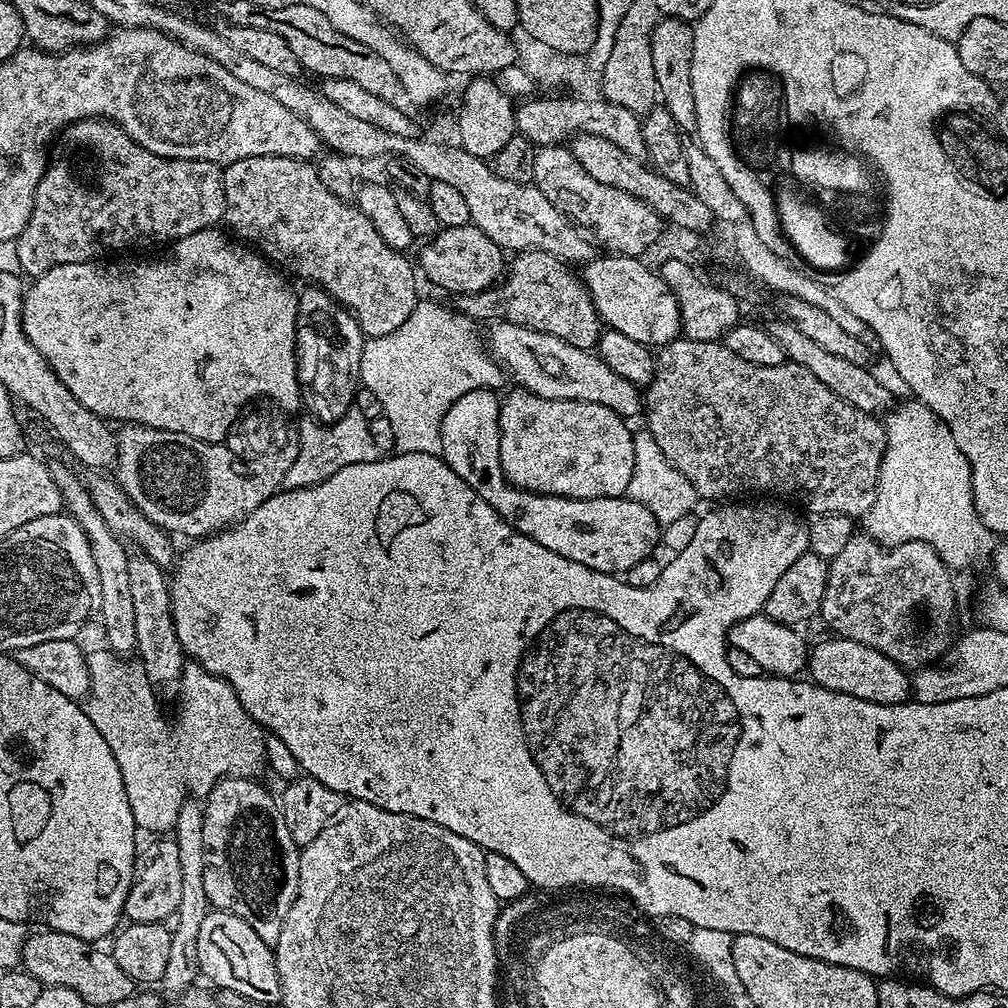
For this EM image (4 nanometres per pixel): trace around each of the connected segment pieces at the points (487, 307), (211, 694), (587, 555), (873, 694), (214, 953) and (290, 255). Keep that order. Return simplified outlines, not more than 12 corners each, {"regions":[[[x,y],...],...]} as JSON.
{"regions":[[[537,248],[455,297],[474,322],[595,349],[602,321],[579,275]],[[87,653],[84,709],[122,772],[137,829],[186,794],[259,777],[264,729],[185,663],[171,726],[143,665]],[[462,394],[440,456],[510,526],[595,572],[653,555],[662,526],[627,495],[515,488],[500,405]],[[862,642],[811,649],[819,688],[907,704],[910,676]],[[209,910],[198,962],[216,988],[281,1003],[273,945]],[[309,161],[224,168],[223,223],[329,292],[365,337],[418,272]]]}

